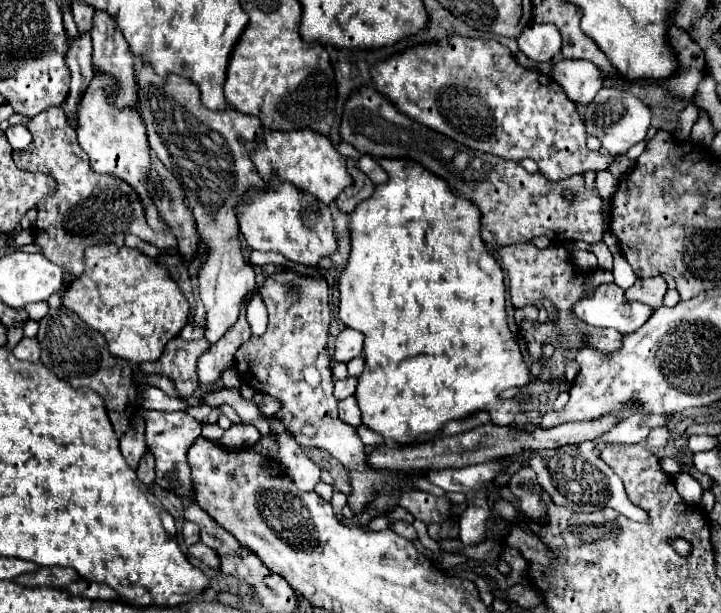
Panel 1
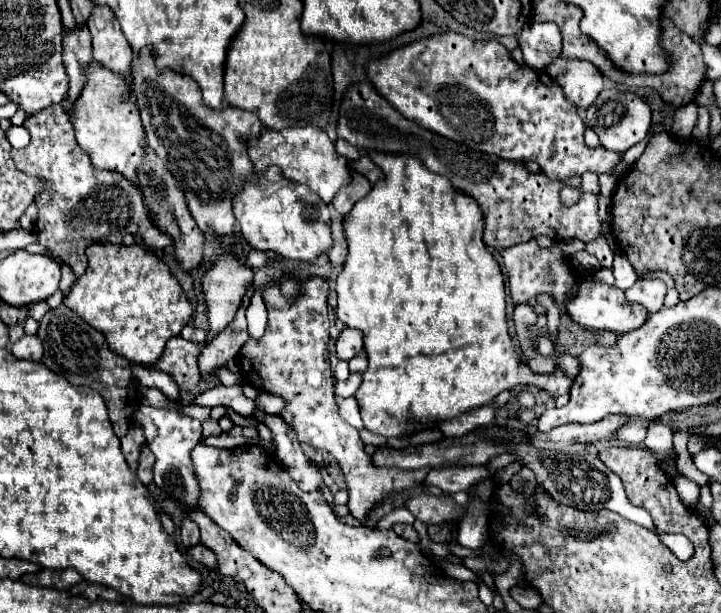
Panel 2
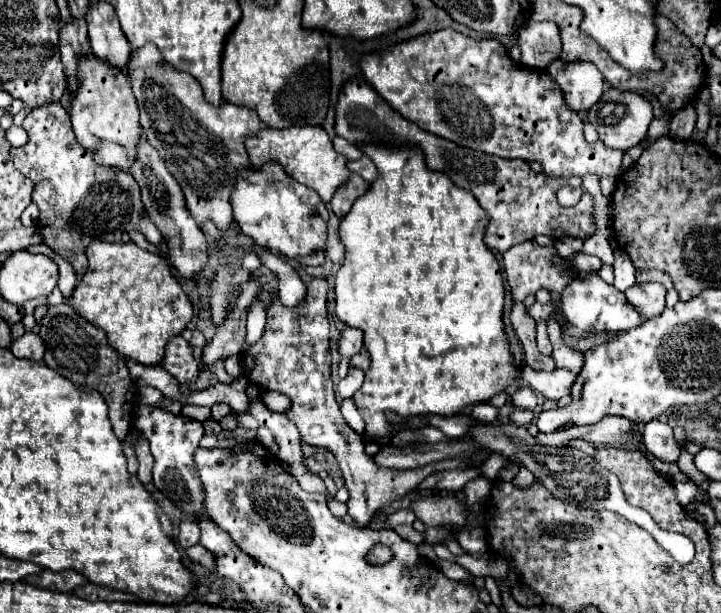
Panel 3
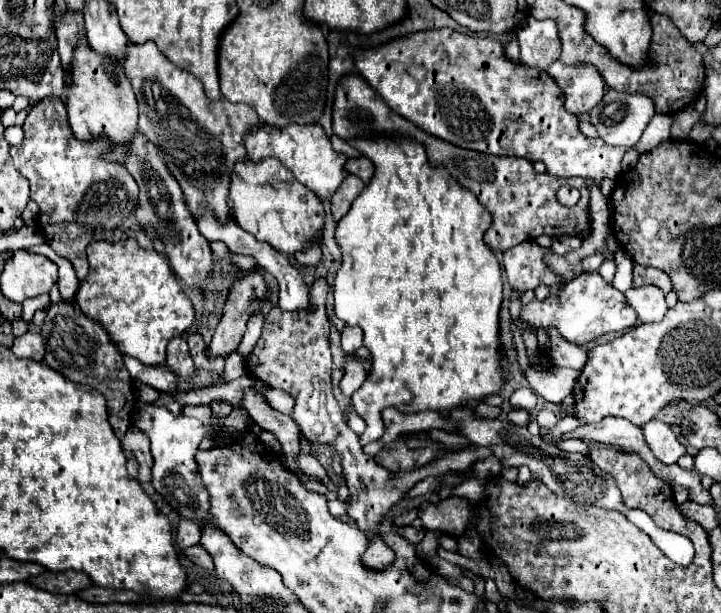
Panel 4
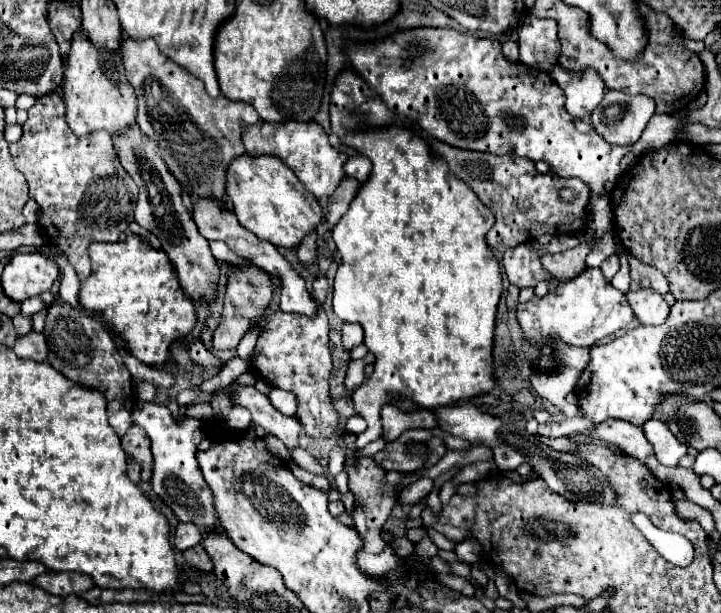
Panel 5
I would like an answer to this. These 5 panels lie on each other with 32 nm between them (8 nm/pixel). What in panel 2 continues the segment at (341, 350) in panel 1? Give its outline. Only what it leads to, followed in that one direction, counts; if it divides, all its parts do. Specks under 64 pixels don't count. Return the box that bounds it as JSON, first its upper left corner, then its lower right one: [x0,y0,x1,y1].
[336,328,362,360]

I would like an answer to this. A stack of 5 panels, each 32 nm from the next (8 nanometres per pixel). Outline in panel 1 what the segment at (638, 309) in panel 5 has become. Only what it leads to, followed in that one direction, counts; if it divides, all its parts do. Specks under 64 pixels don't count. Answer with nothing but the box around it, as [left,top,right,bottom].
[626,276,666,308]

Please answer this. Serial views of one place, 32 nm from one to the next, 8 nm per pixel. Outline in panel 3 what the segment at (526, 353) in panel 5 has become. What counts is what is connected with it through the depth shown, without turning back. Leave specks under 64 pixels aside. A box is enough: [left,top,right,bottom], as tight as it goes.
[526,272,642,340]

